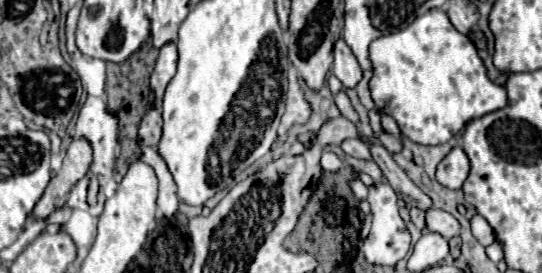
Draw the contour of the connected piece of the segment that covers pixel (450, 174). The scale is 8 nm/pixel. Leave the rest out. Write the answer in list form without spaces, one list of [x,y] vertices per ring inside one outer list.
[[[460,146],[452,148],[450,154],[438,164],[436,168],[436,180],[446,186],[446,188],[452,188],[452,190],[458,190],[462,188],[464,180],[468,178],[468,172],[470,172],[470,162],[468,162],[468,156],[464,154],[464,150]]]

